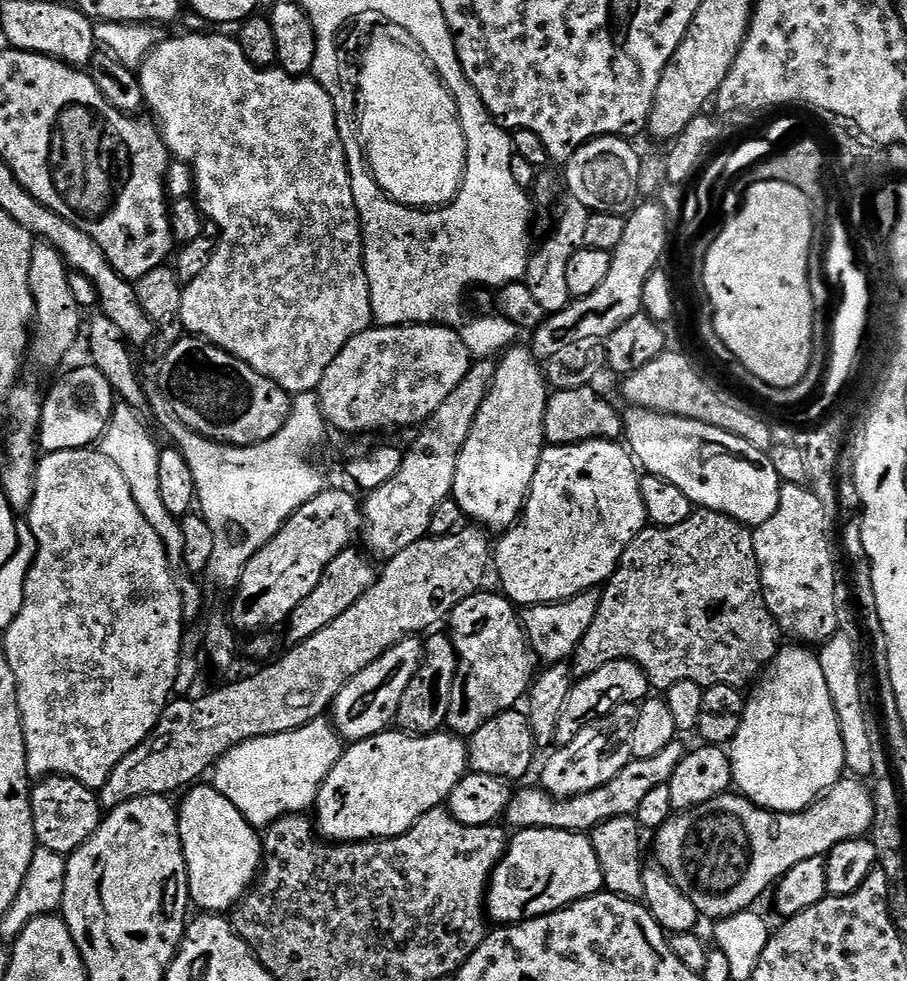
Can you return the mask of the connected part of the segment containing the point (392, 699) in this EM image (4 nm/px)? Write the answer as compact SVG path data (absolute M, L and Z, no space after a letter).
M419 639L403 640L386 650L378 662L370 662L362 674L354 674L354 678L342 686L336 701L332 703L330 720L345 741L365 740L393 727L402 694L418 670L423 655L424 644Z

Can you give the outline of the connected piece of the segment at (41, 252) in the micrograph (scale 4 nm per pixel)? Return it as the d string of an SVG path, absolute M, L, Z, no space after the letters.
M43 242L33 243L32 257L30 258L30 294L36 303L36 318L34 321L34 356L41 360L44 364L56 364L72 347L76 344L76 339L82 336L82 320L80 324L80 316L82 309L78 306L78 302L74 302L74 294L70 290L70 282L68 281L69 267L64 262L64 255L57 250L53 244L45 244Z

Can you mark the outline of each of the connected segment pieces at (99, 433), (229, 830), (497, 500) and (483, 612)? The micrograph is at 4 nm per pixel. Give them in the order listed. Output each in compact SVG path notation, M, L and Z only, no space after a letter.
M85 366L85 368L76 368L73 372L66 373L49 390L48 396L46 392L40 405L39 447L45 453L93 447L104 436L104 431L108 428L108 423L112 417L112 409L116 407L117 403L118 400L113 393L110 382L106 382L106 378L102 378L102 370Z
M200 782L195 786L189 787L183 793L184 801L179 801L178 815L180 817L180 841L182 842L182 850L186 858L186 870L188 871L188 894L193 905L200 907L199 911L204 914L224 914L236 907L240 903L241 898L247 894L248 889L253 887L256 877L260 871L262 863L262 836L257 829L250 826L250 822L246 822L246 818L242 818L242 814L238 814L238 806L234 806L234 802L230 802L230 798L223 796L217 788L213 788L211 783Z
M513 346L499 357L492 385L482 402L482 410L478 410L478 418L474 418L474 426L470 430L470 438L466 438L466 446L462 446L452 487L451 499L456 500L463 515L473 525L492 534L507 532L520 519L528 502L528 491L534 482L534 474L538 470L540 455L546 447L544 415L550 385L536 357L527 347L520 347Z
M481 590L454 606L450 617L450 637L456 648L456 680L449 698L447 727L467 738L499 712L517 707L525 699L534 679L533 653L525 635L517 605L499 591Z

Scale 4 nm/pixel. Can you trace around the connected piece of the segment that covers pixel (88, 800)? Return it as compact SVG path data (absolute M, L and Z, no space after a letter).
M45 776L31 785L32 821L37 845L65 858L72 855L98 830L102 819L100 797L69 776Z

